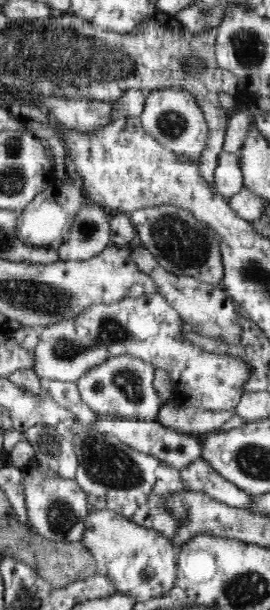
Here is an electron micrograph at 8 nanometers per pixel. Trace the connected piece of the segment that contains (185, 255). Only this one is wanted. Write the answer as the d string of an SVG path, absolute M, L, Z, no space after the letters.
M175 205L137 209L130 213L129 217L136 230L136 242L145 246L165 270L221 286L225 274L222 259L222 239L218 238L218 233L214 227L207 229L198 220L197 215Z

